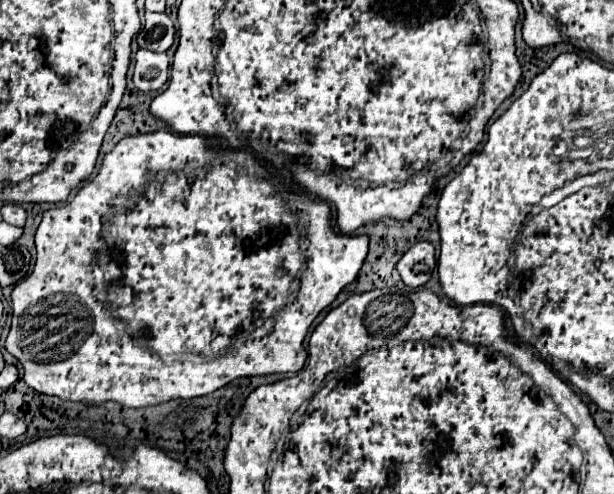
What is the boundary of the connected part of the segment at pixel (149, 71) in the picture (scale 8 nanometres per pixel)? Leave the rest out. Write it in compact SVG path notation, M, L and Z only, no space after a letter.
M139 50L135 54L135 76L133 82L143 92L159 90L169 78L169 58L167 54L157 54L149 50Z

